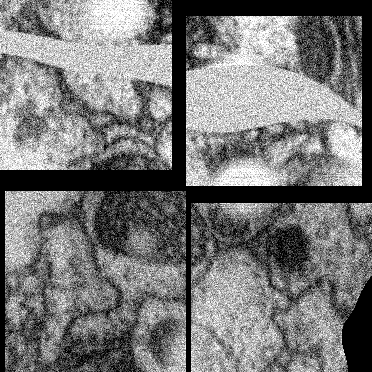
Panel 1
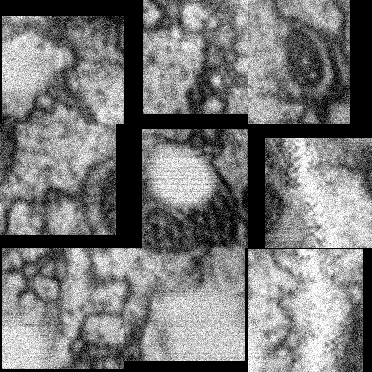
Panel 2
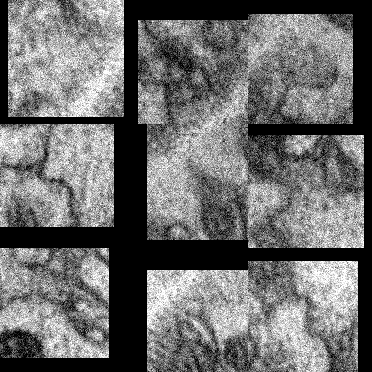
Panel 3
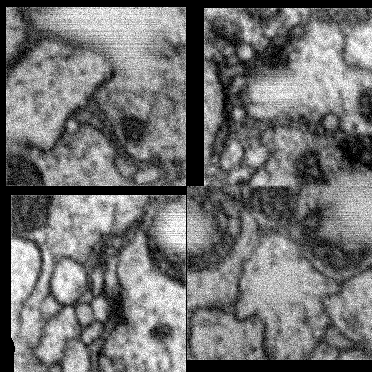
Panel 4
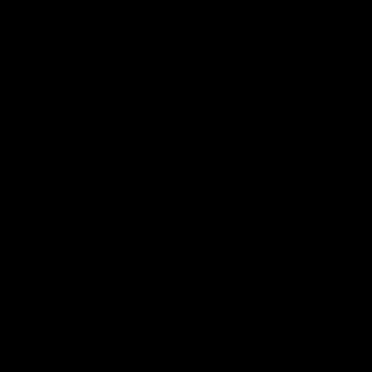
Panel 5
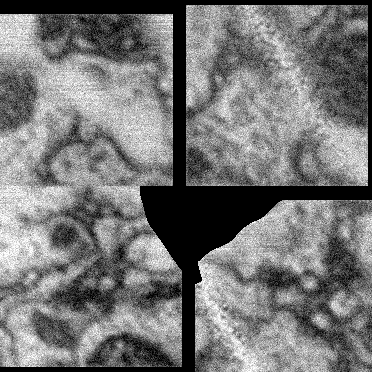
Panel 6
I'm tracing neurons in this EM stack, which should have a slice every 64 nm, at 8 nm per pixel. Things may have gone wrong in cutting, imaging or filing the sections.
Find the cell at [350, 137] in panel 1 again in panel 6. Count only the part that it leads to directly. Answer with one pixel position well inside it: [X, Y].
[156, 253]

